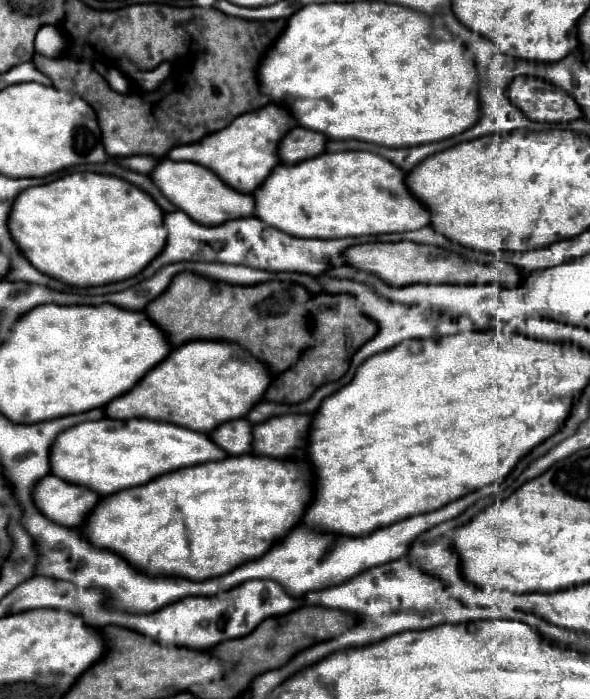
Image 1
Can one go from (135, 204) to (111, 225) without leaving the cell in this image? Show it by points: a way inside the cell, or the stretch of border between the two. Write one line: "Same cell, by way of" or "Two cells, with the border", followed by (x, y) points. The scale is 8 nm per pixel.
Same cell, by way of (141, 211)

